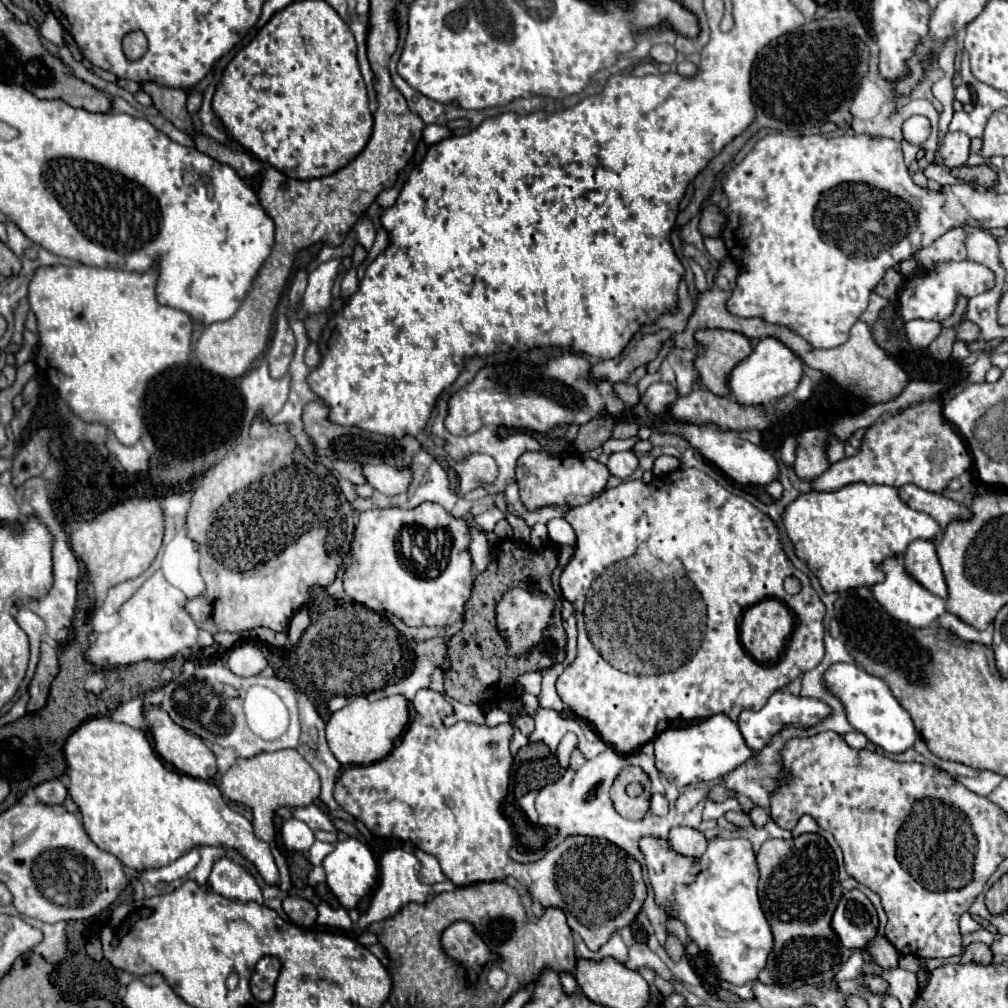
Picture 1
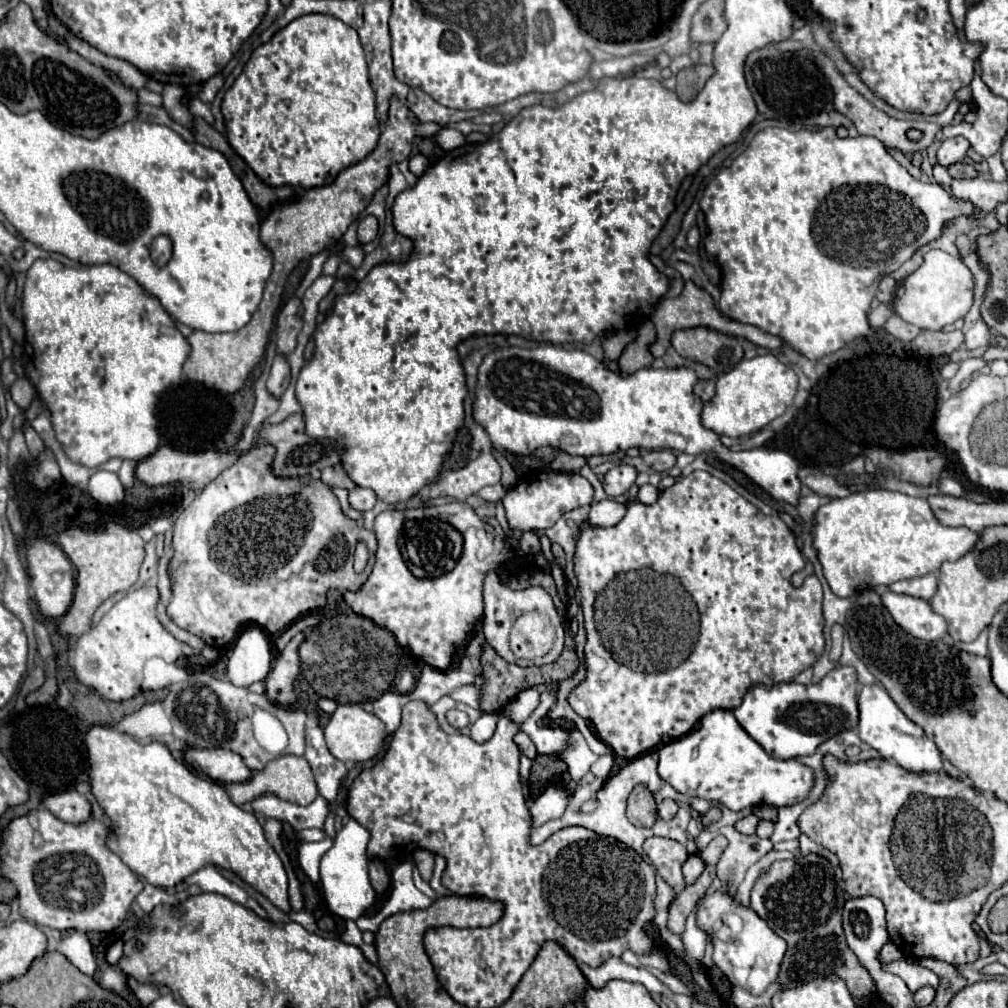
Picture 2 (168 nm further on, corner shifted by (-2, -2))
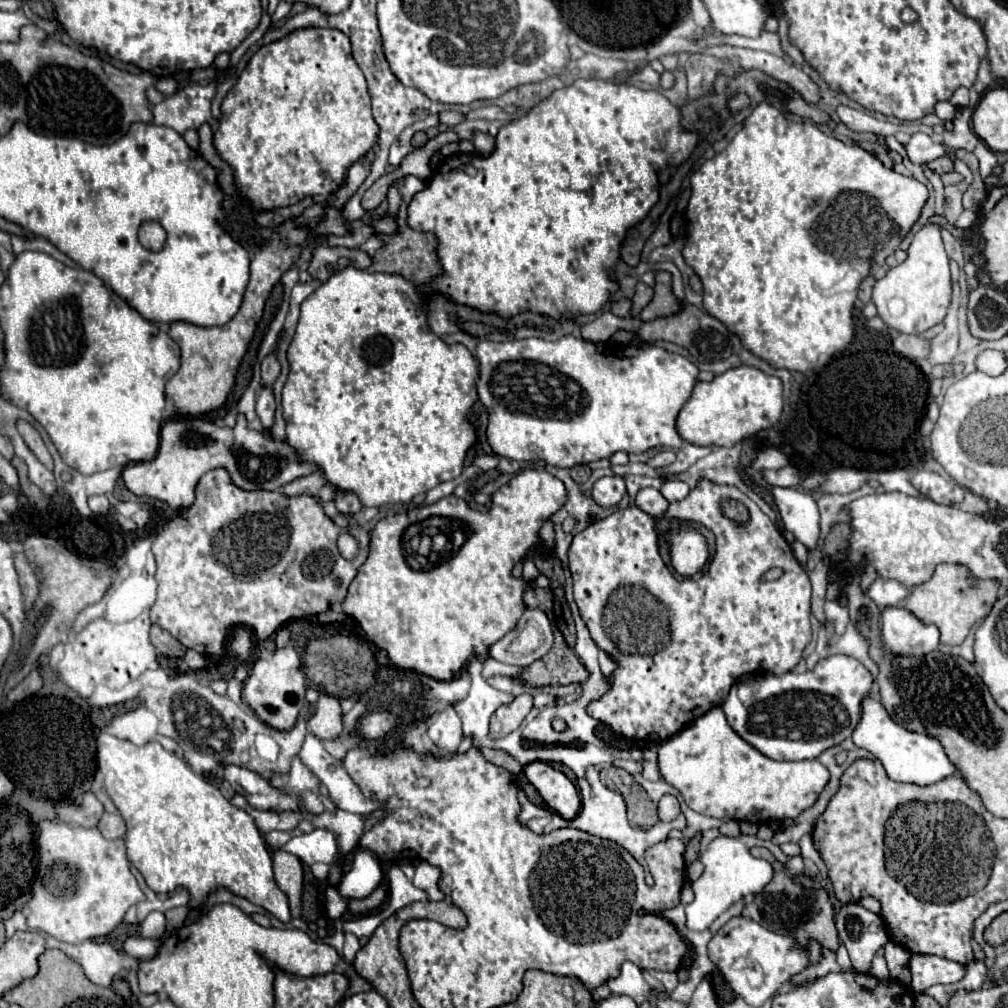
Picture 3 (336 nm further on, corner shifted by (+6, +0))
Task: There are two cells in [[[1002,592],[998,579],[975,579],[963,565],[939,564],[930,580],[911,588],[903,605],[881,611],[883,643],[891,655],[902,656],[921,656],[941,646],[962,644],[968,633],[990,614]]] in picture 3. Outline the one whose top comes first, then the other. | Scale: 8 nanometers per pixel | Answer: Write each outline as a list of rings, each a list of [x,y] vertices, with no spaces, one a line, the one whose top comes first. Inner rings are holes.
[[[956,563],[939,564],[925,584],[911,588],[903,608],[910,610],[926,624],[935,624],[940,631],[942,646],[952,647],[964,642],[968,633],[986,618],[1003,592],[998,579],[975,579],[967,567]]]
[[[903,605],[881,611],[881,632],[891,655],[921,656],[942,646],[940,631],[935,624],[922,622]]]

